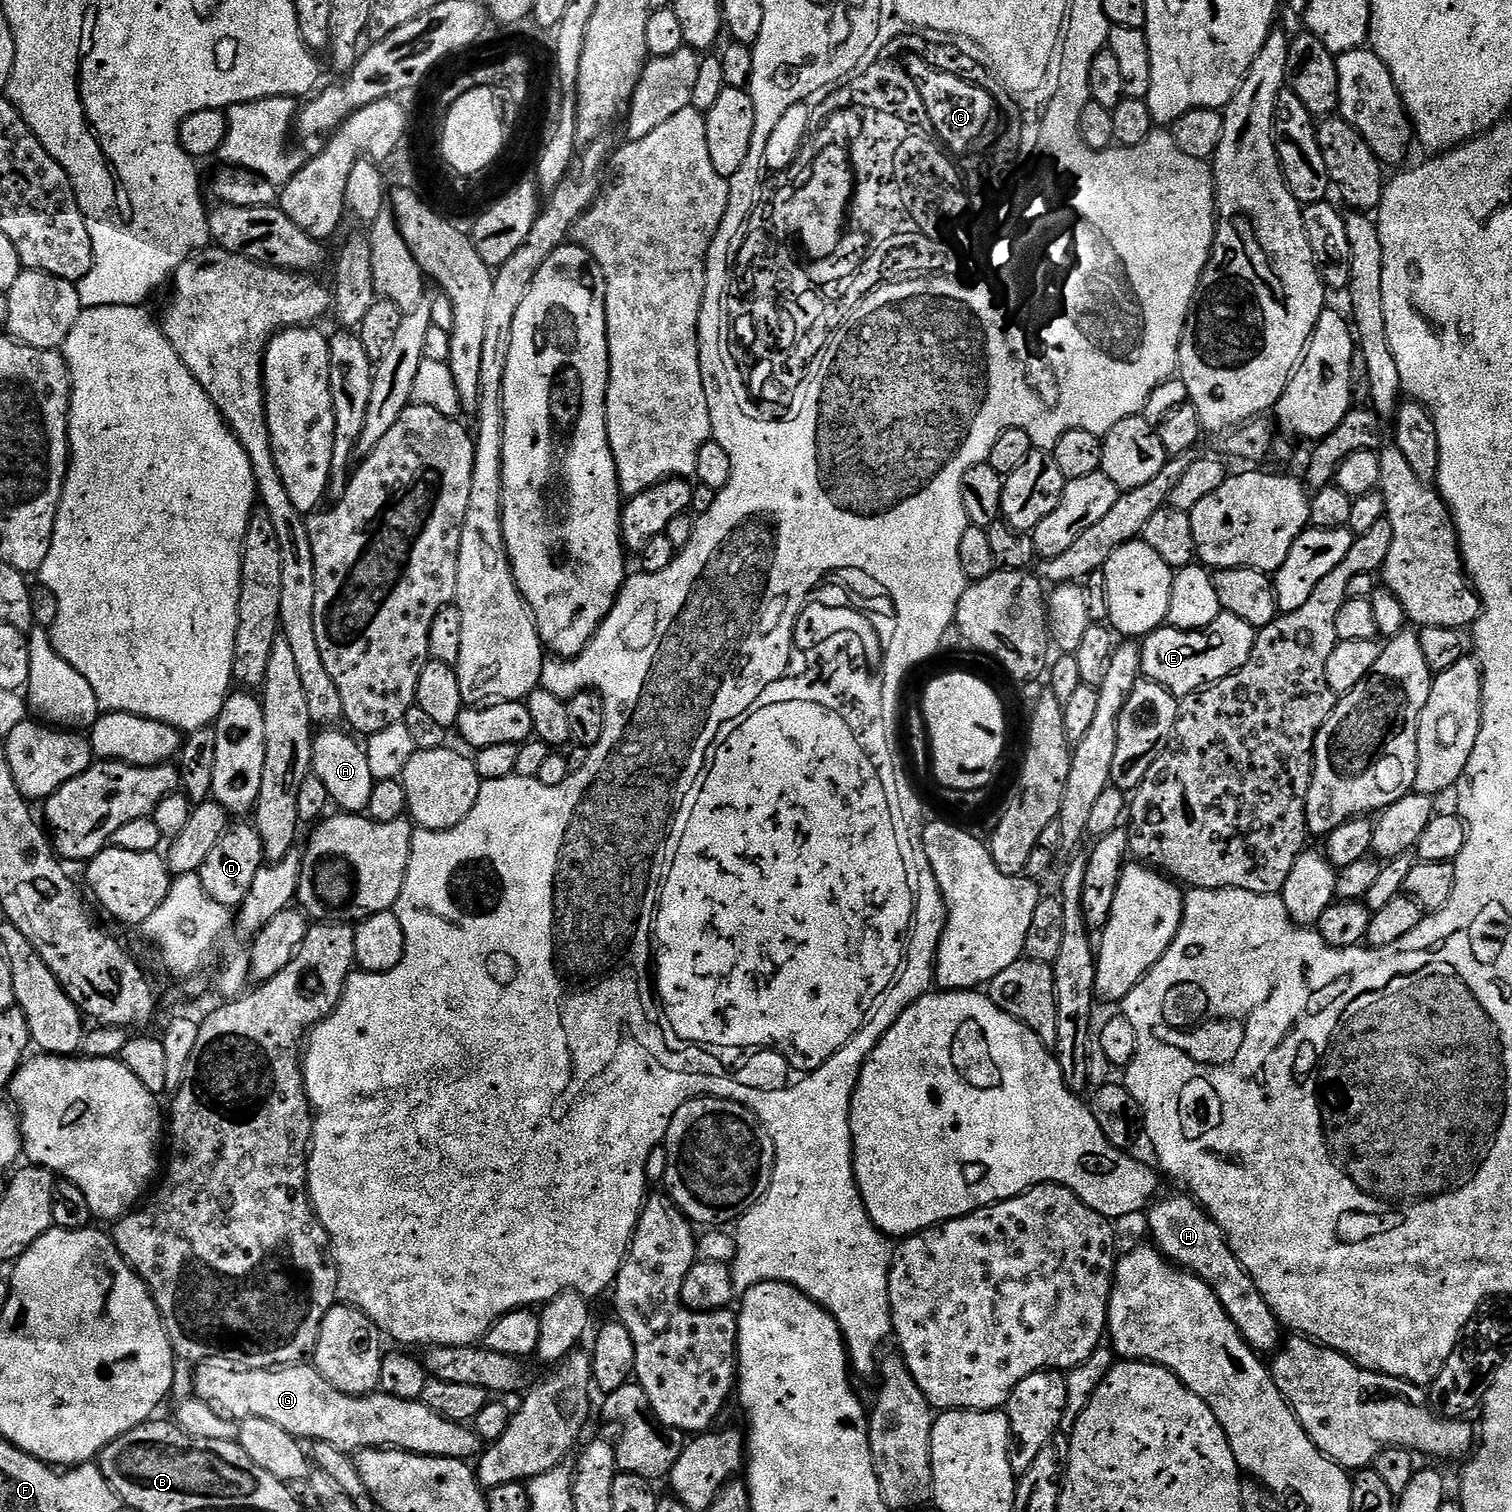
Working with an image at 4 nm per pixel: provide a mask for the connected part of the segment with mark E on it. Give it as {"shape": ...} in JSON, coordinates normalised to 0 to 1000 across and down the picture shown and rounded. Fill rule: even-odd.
{"shape":[[[808,404],[799,415],[794,418],[782,418],[774,414],[768,414],[754,426],[754,444],[776,460],[782,462],[793,458],[816,446],[827,435],[829,430],[831,416],[827,415],[821,409]]]}

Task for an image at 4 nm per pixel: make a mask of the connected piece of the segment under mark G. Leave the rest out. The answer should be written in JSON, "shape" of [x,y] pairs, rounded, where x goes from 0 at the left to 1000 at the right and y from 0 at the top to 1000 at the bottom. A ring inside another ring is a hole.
{"shape":[[[206,901],[192,902],[189,905],[177,905],[176,906],[160,906],[159,905],[147,905],[144,902],[133,902],[129,905],[130,917],[128,919],[129,925],[136,927],[136,930],[139,930],[139,933],[142,933],[142,935],[147,935],[147,938],[150,939],[155,939],[161,940],[165,938],[176,938],[176,940],[181,940],[181,943],[187,943],[187,946],[189,946],[189,948],[195,950],[199,954],[218,954],[218,956],[221,956],[224,959],[235,962],[239,960],[240,958],[265,958],[267,960],[273,960],[277,963],[297,963],[301,966],[306,966],[312,967],[318,962],[319,954],[317,955],[317,950],[315,947],[312,947],[310,942],[304,942],[300,939],[292,938],[292,935],[287,935],[287,933],[284,933],[284,930],[282,930],[278,926],[267,926],[266,925],[261,925],[258,922],[251,919],[246,921],[245,923],[232,923],[231,922],[226,922],[226,919],[224,919],[221,917],[218,917],[218,914],[216,914],[216,911],[213,911],[213,909]]]}

